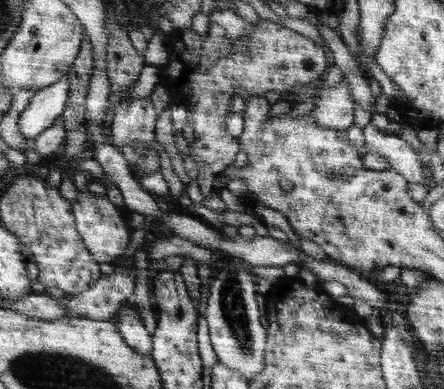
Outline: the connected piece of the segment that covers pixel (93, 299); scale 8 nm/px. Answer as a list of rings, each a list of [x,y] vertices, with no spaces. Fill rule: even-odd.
[[[135,266],[134,269],[115,269],[114,273],[104,275],[85,292],[65,296],[66,314],[68,317],[109,321],[124,301],[133,298],[136,272]]]

